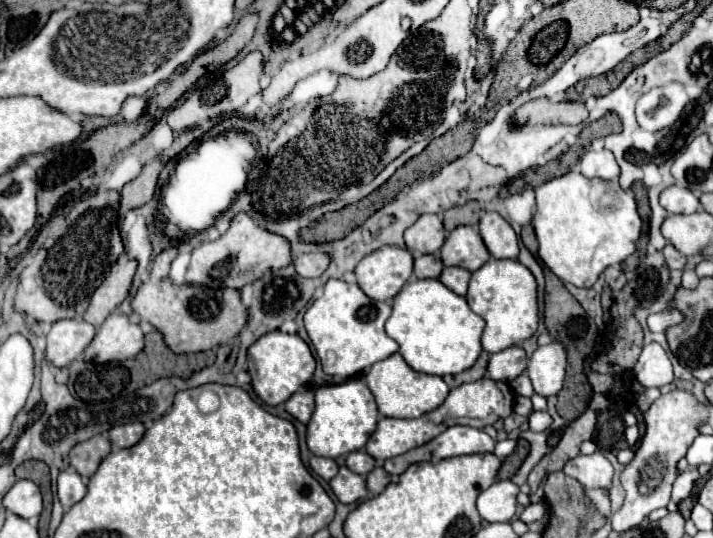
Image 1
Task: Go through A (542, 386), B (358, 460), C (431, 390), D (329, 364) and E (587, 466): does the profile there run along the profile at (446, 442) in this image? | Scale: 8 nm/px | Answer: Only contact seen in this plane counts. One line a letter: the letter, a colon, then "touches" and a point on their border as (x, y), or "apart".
A: apart
B: apart
C: apart
D: apart
E: apart

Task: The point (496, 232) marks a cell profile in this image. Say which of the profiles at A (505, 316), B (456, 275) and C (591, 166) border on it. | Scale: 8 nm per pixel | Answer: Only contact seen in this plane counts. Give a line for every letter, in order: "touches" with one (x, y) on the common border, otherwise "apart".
A: touches (504, 258)
B: apart
C: apart

